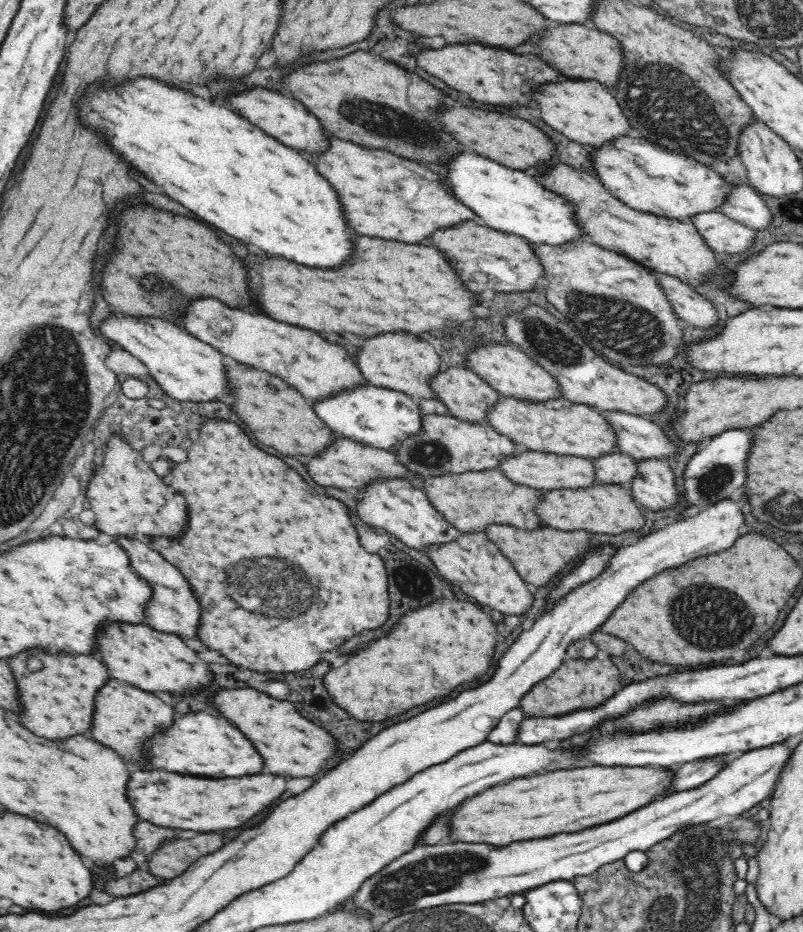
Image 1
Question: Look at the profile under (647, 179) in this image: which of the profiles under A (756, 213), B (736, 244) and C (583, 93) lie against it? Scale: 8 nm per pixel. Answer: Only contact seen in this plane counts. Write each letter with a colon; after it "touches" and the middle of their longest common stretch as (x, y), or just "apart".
A: touches (725, 199)
B: touches (704, 212)
C: touches (608, 141)

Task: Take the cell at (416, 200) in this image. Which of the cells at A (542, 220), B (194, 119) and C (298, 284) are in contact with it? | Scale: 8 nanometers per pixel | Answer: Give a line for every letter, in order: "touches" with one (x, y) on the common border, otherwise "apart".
A: touches (459, 200)
B: touches (337, 193)
C: touches (390, 239)

